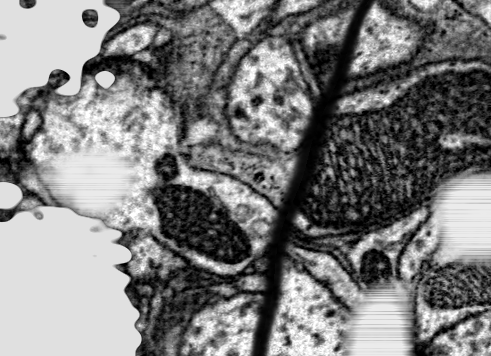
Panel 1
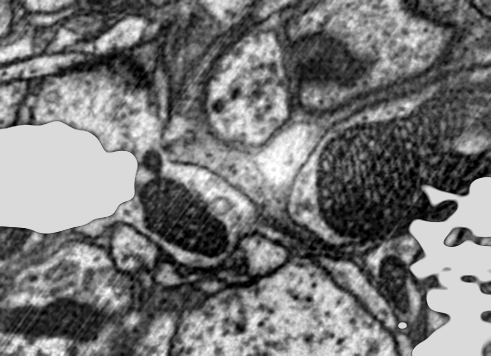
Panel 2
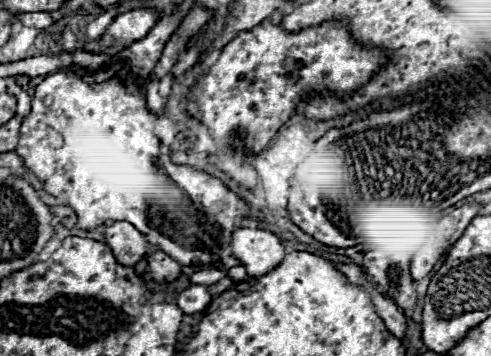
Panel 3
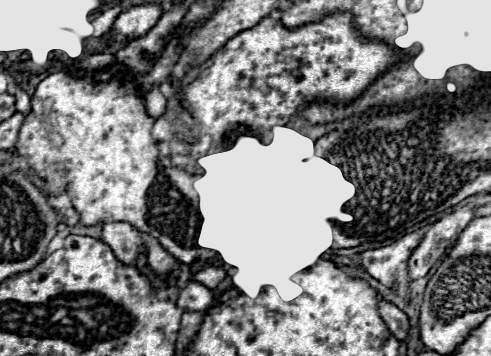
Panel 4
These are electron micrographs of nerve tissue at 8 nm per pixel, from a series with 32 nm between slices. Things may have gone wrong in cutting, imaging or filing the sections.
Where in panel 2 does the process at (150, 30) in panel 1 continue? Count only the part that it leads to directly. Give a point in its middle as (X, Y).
(129, 33)

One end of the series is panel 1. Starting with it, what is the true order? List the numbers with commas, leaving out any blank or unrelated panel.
1, 2, 3, 4

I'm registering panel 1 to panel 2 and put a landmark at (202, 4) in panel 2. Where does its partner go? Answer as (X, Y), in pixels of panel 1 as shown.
(217, 9)

